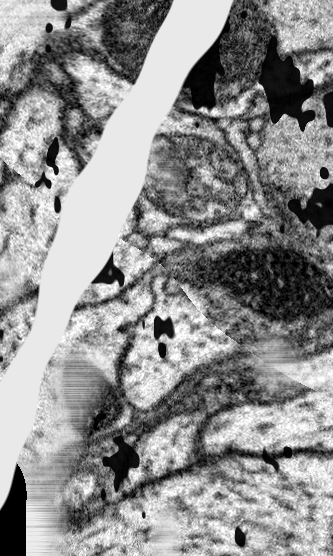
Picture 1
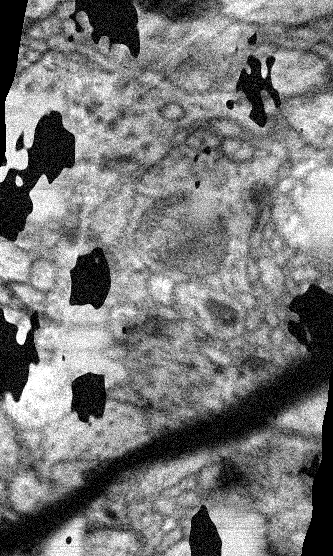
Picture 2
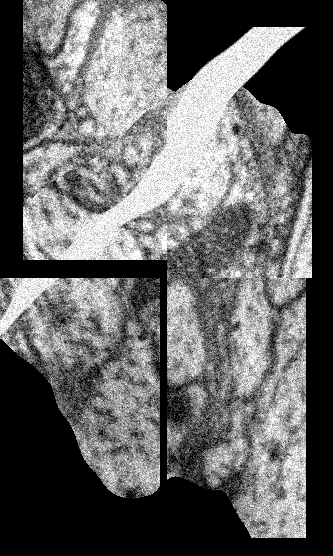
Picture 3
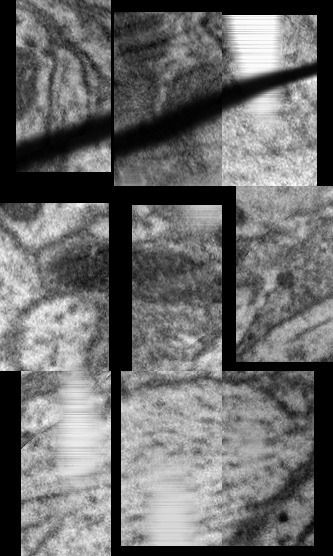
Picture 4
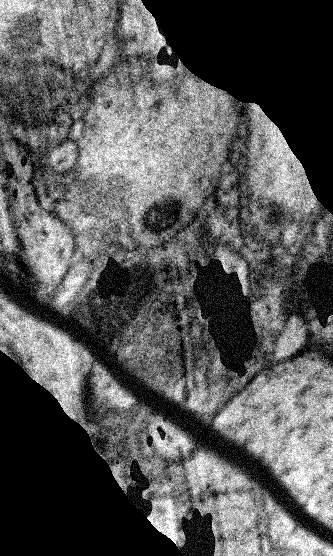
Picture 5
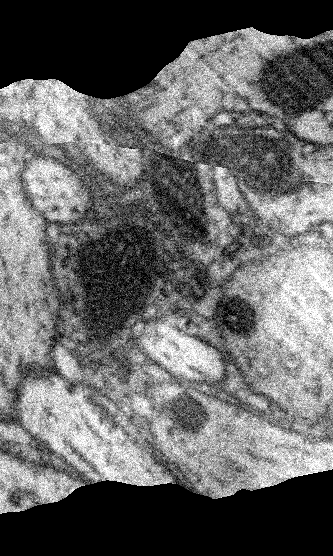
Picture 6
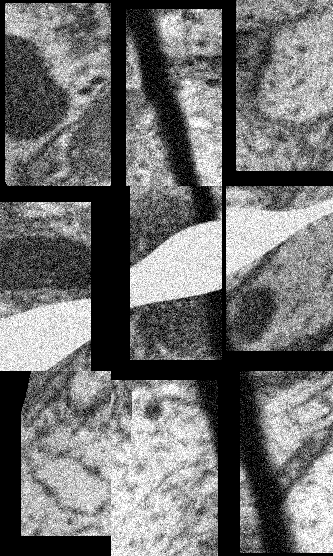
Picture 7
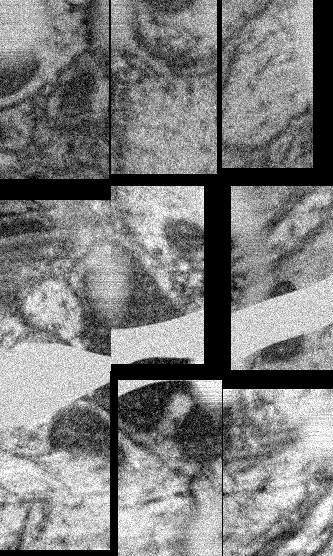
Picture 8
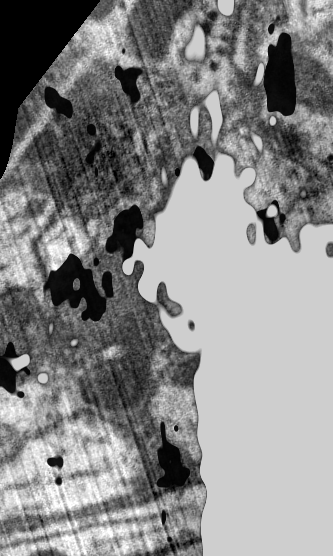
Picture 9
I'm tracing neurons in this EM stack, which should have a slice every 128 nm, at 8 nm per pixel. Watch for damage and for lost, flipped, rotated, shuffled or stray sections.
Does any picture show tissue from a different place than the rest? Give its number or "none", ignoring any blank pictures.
2

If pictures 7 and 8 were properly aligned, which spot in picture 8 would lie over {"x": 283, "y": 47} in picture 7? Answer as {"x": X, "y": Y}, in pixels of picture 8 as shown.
{"x": 256, "y": 44}

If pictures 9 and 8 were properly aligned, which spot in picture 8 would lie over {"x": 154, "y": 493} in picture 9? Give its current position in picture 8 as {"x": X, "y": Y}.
{"x": 294, "y": 511}

